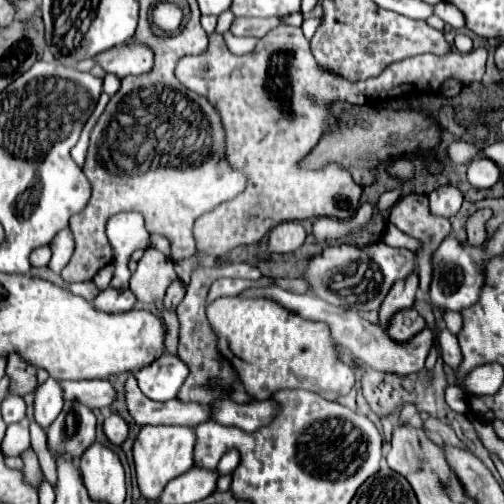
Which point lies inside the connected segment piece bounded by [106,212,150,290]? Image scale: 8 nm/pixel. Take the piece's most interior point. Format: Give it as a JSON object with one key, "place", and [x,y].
{"place":[126,231]}

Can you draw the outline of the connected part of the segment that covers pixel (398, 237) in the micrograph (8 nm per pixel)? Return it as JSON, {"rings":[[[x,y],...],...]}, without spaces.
{"rings":[[[388,224],[386,230],[384,230],[384,242],[386,242],[388,246],[402,246],[402,248],[408,248],[408,250],[412,250],[412,252],[416,252],[418,246],[420,246],[420,242],[416,242],[414,238],[408,238],[404,232],[400,232],[400,230],[398,230],[396,226],[392,226],[392,224]]]}

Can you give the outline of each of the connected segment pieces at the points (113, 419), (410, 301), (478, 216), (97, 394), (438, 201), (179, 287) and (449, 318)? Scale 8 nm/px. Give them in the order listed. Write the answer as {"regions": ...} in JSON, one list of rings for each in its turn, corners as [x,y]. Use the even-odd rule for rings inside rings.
{"regions":[[[[112,412],[112,414],[104,420],[104,432],[106,432],[106,436],[108,436],[108,440],[110,440],[112,444],[120,446],[120,444],[128,438],[130,428],[128,428],[128,422],[126,422],[120,414]]],[[[412,272],[412,276],[408,276],[408,278],[404,278],[404,282],[396,282],[396,286],[392,286],[392,290],[388,292],[388,298],[380,306],[378,324],[386,330],[396,312],[414,306],[416,292],[418,292],[418,274],[416,272]]],[[[478,210],[466,224],[468,228],[468,246],[482,246],[482,222],[486,222],[492,216],[492,210]]],[[[80,380],[80,382],[62,382],[64,398],[76,398],[86,406],[106,410],[116,400],[116,390],[108,380]]],[[[442,186],[442,188],[434,190],[428,198],[430,198],[430,212],[434,216],[442,216],[442,218],[456,216],[456,212],[462,206],[462,194],[454,186]]],[[[174,280],[170,286],[168,286],[168,290],[166,290],[166,296],[164,296],[164,306],[166,308],[176,308],[178,306],[178,302],[184,298],[184,294],[186,294],[186,284],[184,282],[180,282],[180,280]]],[[[444,312],[444,322],[446,322],[446,328],[452,334],[458,334],[458,330],[462,330],[462,316],[460,316],[460,312]]]]}

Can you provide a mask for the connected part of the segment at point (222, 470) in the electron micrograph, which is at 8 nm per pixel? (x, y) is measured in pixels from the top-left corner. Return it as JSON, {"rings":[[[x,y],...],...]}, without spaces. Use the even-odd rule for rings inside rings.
{"rings":[[[230,450],[230,452],[226,452],[217,466],[219,477],[233,472],[238,464],[240,464],[240,454],[238,453],[238,450]]]}

